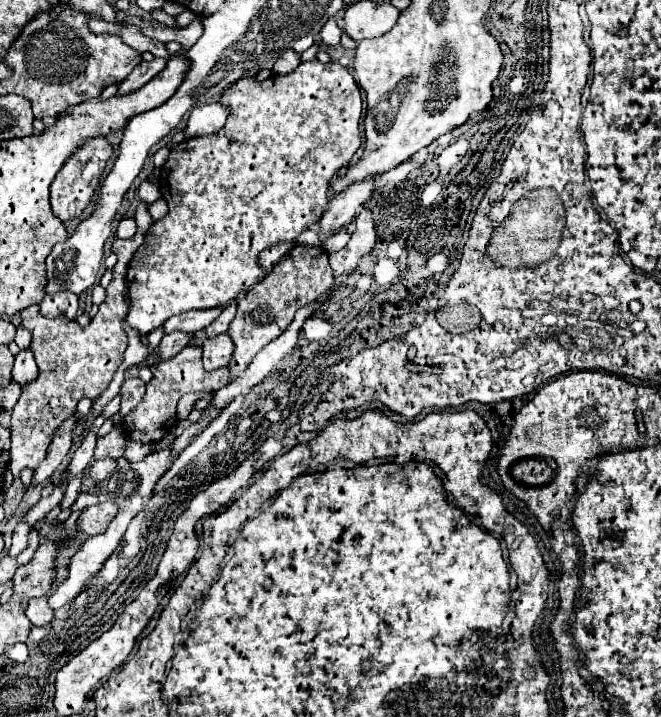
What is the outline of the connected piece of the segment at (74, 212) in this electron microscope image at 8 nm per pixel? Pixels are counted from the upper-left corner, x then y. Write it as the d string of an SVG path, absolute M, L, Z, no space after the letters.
M96 137L86 141L66 163L64 167L58 171L52 187L50 187L50 201L52 201L52 211L58 219L68 221L74 217L80 217L84 213L84 209L90 205L98 185L100 185L100 177L104 173L106 161L112 157L114 149L112 143L108 143L104 137Z

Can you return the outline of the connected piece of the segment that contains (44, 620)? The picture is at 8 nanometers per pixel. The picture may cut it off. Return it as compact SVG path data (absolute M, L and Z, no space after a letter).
M40 597L40 599L32 599L32 601L28 603L26 615L28 615L28 619L30 619L36 627L46 627L46 625L52 621L54 611L48 607L46 597Z

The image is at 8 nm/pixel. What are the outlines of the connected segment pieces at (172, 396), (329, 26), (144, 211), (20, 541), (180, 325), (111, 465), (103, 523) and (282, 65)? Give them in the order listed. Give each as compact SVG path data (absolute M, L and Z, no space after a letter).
M188 345L178 355L150 367L152 381L146 385L146 393L136 409L126 417L126 435L134 441L142 443L156 443L168 433L176 419L176 403L184 393L214 393L220 387L230 383L228 367L221 367L216 371L204 371L202 364L202 349L198 346Z
M330 19L330 21L322 27L322 31L320 31L322 43L324 43L324 45L338 45L338 43L340 43L340 33L342 33L342 29L336 25L334 19Z
M142 201L138 205L134 219L138 223L138 233L132 239L116 239L112 245L112 251L118 255L118 263L112 269L114 281L106 287L106 301L100 305L100 311L92 317L88 327L80 327L76 321L69 321L63 315L48 319L40 315L38 305L30 305L20 313L20 325L32 333L30 349L38 363L40 375L36 381L22 387L22 395L12 411L10 471L14 477L18 477L24 467L36 469L44 461L52 433L62 425L62 421L74 415L82 397L98 397L108 387L118 365L122 363L124 351L128 347L128 337L122 329L122 321L126 317L126 301L122 297L122 291L126 289L124 277L134 251L142 245L152 225L148 203Z
M18 521L18 527L16 527L14 537L12 537L12 547L10 547L10 551L8 551L10 557L16 557L18 553L22 553L22 551L28 547L29 530L29 525L26 525L24 521Z
M206 309L206 311L188 311L188 313L182 313L182 315L176 315L176 317L170 317L166 323L164 323L164 329L166 333L172 333L172 331L186 331L186 333L196 333L196 331L202 331L204 327L208 327L218 315L222 313L222 309Z
M112 457L98 459L98 461L92 461L92 465L90 465L90 477L100 483L100 481L108 479L114 473L114 469L116 469L116 459L112 459Z
M106 499L100 505L94 507L86 507L78 519L78 527L86 533L86 535L100 535L106 531L106 527L110 525L110 521L118 515L118 505L114 503L114 499Z
M288 49L288 51L284 51L282 57L274 63L272 71L274 71L274 75L286 75L286 73L294 71L298 65L300 65L300 55L298 55L296 51Z

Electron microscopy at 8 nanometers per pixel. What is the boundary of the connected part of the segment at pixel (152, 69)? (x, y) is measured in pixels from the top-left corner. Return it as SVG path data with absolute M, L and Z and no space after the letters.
M152 59L152 61L142 61L122 83L120 83L120 89L118 93L126 95L126 93L132 93L134 89L140 89L142 85L146 85L152 77L156 77L162 69L166 67L166 61L164 59Z

